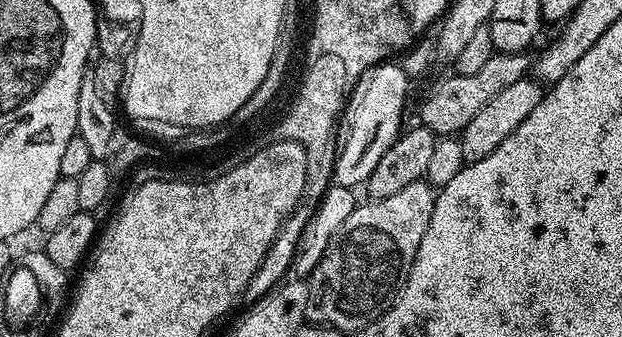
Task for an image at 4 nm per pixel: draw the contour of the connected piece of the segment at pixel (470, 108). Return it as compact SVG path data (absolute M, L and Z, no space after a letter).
M493 52L490 59L474 75L458 75L453 72L445 81L440 81L432 89L432 94L420 105L419 124L437 135L459 135L482 111L486 99L490 95L498 95L502 87L510 87L510 83L518 83L518 79L529 76L530 57L527 52L522 53L498 53Z

